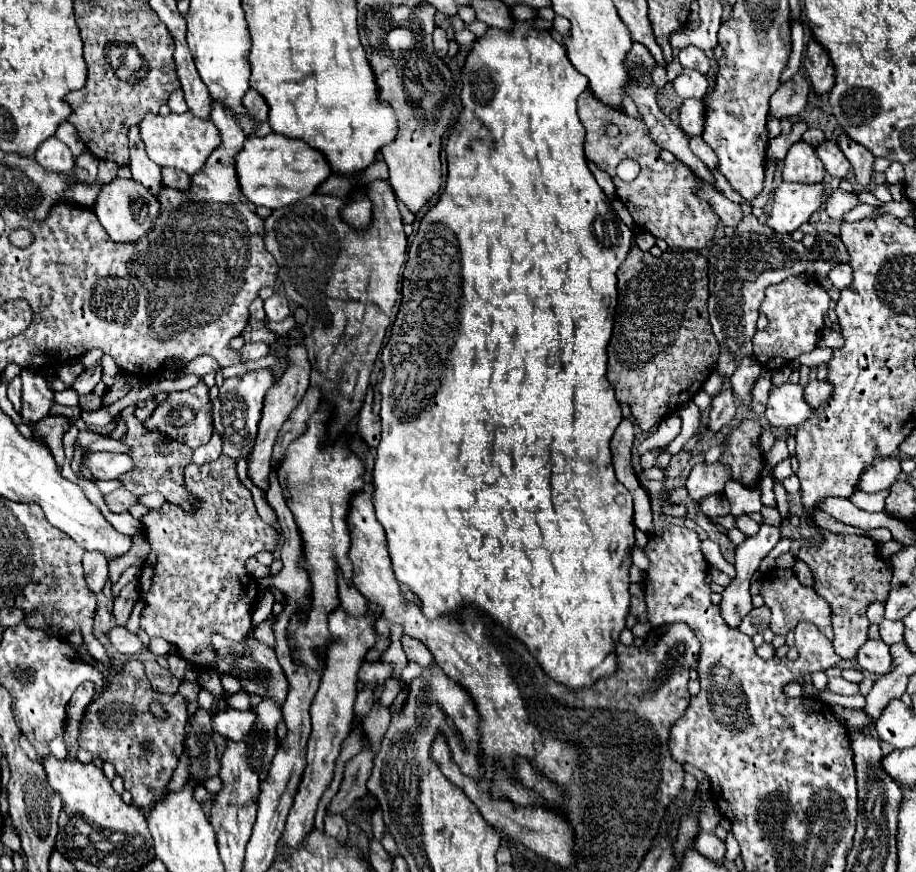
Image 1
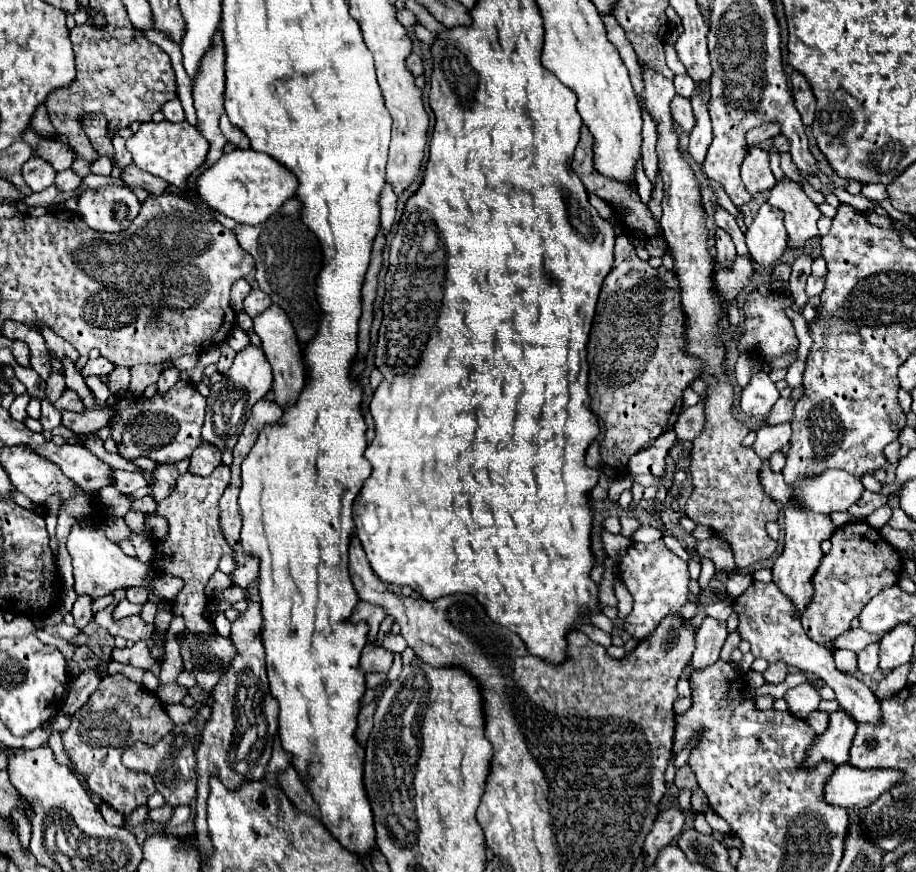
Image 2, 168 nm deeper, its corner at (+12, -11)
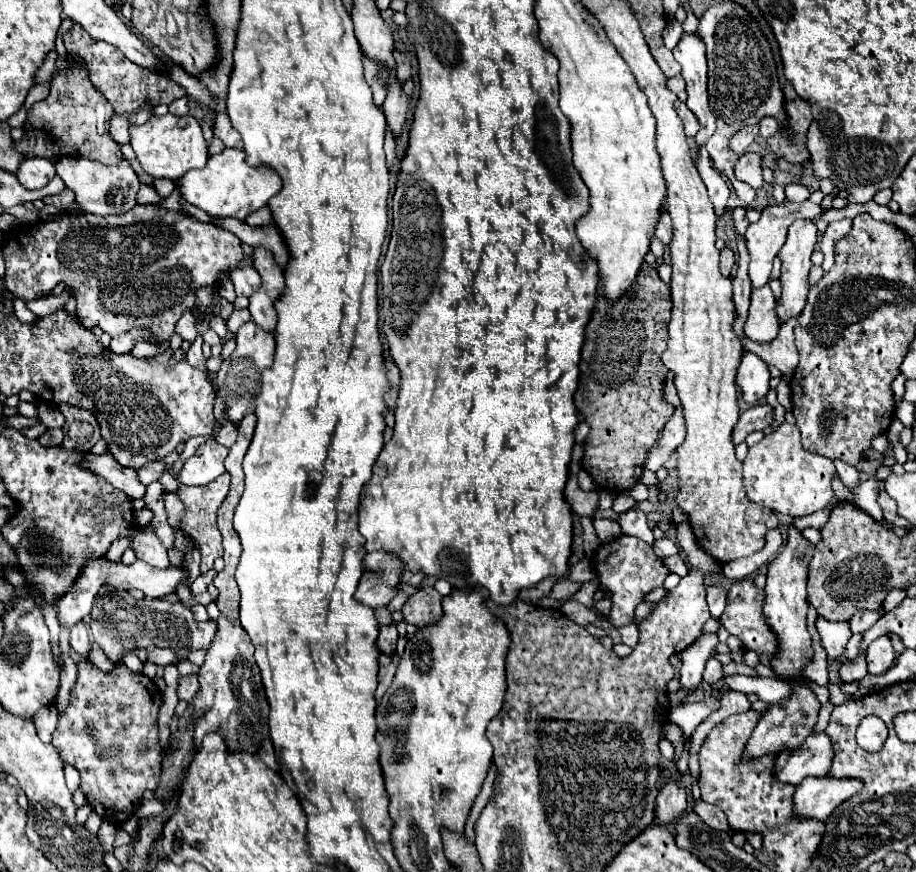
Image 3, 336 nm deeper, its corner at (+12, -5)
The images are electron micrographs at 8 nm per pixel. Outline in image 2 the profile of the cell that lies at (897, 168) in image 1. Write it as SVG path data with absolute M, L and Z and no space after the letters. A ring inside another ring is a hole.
M868 184L868 186L862 186L862 196L866 196L872 202L880 202L888 198L888 192L886 192L886 186L882 184Z

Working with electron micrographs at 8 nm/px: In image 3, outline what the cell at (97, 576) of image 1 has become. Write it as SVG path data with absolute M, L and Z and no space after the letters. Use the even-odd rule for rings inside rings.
M78 622L70 632L70 646L74 648L80 656L86 656L90 652L90 638L88 638L88 630L84 622Z

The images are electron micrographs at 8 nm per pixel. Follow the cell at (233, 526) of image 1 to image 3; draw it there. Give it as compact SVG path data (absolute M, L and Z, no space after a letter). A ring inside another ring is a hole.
M224 472L220 474L214 482L206 484L206 486L178 486L176 494L178 498L184 502L186 506L186 514L182 516L180 520L180 528L182 532L192 538L194 546L200 550L202 554L202 564L200 564L200 574L206 574L212 566L214 566L214 560L218 556L222 556L222 536L218 532L218 526L216 526L216 512L218 512L218 506L222 504L222 500L226 498L228 494L228 486L230 486L230 474Z

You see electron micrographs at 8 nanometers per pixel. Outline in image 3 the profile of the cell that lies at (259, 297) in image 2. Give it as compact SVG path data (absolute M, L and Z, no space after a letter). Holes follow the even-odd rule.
M244 266L244 268L236 268L230 272L230 280L236 288L238 296L250 296L254 294L254 290L258 290L258 286L262 284L262 278L258 278L258 272L252 266Z

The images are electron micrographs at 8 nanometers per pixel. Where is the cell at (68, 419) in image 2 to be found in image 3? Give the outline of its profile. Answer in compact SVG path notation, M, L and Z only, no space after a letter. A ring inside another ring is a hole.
M38 402L38 418L48 428L62 428L66 424L62 412L52 402Z

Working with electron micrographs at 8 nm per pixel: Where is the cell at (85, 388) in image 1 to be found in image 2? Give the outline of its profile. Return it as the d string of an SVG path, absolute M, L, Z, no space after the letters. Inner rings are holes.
M102 356L96 360L88 360L86 366L82 368L82 376L102 376L102 374L110 374L116 368L116 364L112 364L110 360L104 360Z

